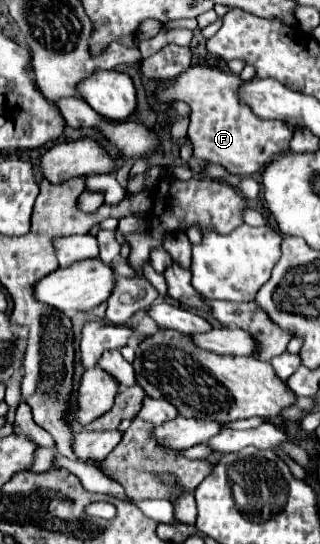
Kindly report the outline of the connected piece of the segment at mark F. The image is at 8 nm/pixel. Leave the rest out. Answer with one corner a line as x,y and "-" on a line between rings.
190,65
178,77
160,81
154,95
158,101
184,101
190,105
190,141
194,145
194,159
214,161
224,165
234,175
252,175
264,169
274,155
288,151
292,129
282,121
258,119
246,105
238,101
238,87
242,79
232,73
222,73
208,65

